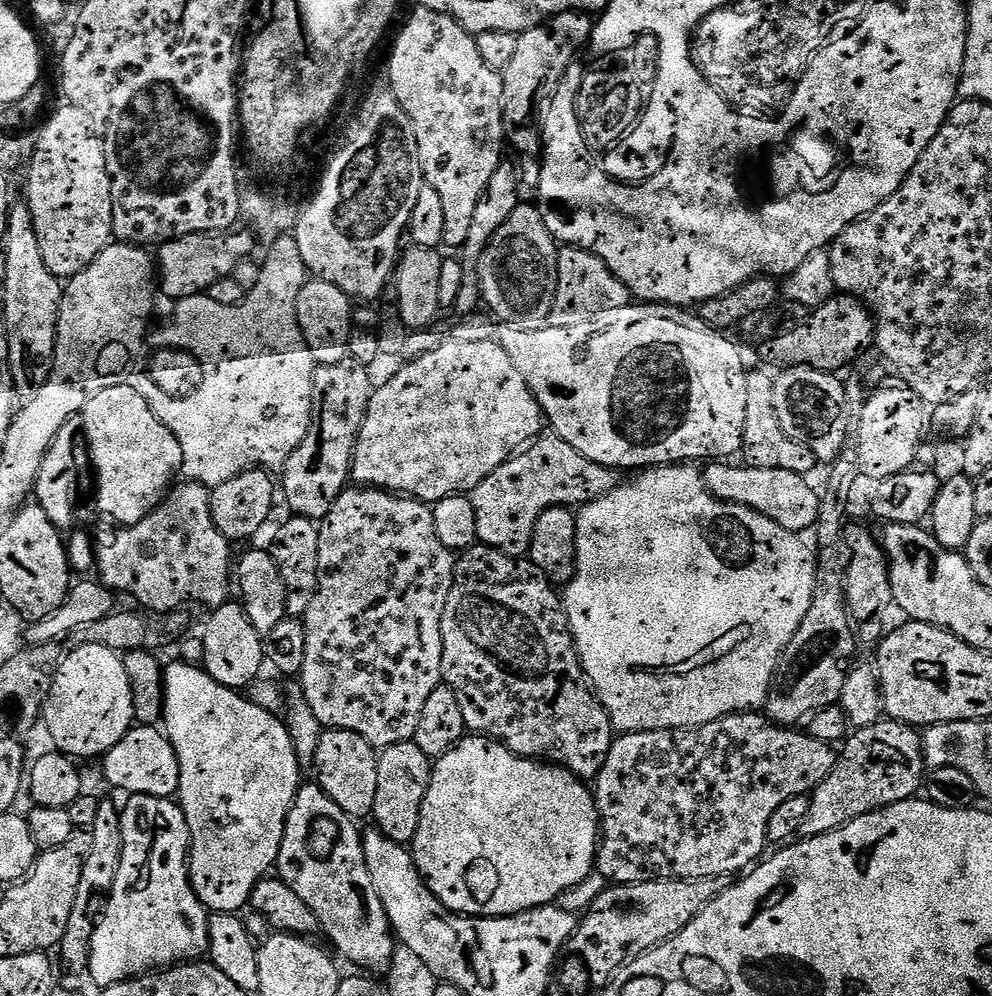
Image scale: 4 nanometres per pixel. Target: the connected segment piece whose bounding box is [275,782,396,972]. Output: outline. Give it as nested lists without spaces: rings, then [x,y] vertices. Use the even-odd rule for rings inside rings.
[[[311,783],[301,785],[288,815],[282,846],[279,848],[279,858],[275,862],[277,877],[286,882],[306,906],[310,906],[320,922],[323,933],[327,934],[348,961],[360,967],[357,969],[366,972],[387,971],[394,956],[396,939],[378,890],[371,881],[361,829],[358,830],[357,821],[345,814],[317,783]]]

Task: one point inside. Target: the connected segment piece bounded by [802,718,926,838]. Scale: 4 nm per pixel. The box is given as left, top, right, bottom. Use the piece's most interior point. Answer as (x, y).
(884, 764)

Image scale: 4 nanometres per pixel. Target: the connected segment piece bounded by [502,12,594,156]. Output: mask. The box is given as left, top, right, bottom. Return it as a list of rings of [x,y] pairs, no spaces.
[[[560,12],[543,20],[538,26],[527,28],[518,35],[518,51],[510,66],[502,73],[504,77],[504,131],[509,145],[512,144],[524,156],[537,155],[538,136],[524,128],[534,104],[534,98],[544,87],[555,86],[563,80],[569,68],[573,67],[576,52],[589,47],[594,20],[587,12]]]

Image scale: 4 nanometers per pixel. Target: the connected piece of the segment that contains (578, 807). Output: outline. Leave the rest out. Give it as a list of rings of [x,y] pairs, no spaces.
[[[475,734],[465,735],[455,747],[451,748],[444,756],[435,761],[432,769],[432,781],[428,784],[426,790],[426,798],[424,799],[424,809],[420,811],[420,821],[418,822],[418,830],[416,836],[412,839],[410,851],[412,857],[416,860],[416,868],[420,871],[420,875],[428,881],[428,889],[439,898],[443,904],[448,907],[451,912],[459,912],[461,916],[479,916],[481,918],[491,918],[494,916],[517,916],[519,912],[529,912],[531,908],[540,908],[543,904],[550,904],[559,901],[559,896],[563,892],[568,892],[571,888],[576,888],[588,875],[593,875],[594,865],[596,862],[596,853],[598,851],[598,837],[601,835],[600,813],[596,810],[596,797],[593,789],[589,787],[585,781],[579,776],[575,776],[570,770],[560,767],[559,764],[550,764],[538,760],[528,760],[525,756],[519,756],[511,752],[504,744],[498,743],[496,740],[491,740],[489,736],[478,736]]]

